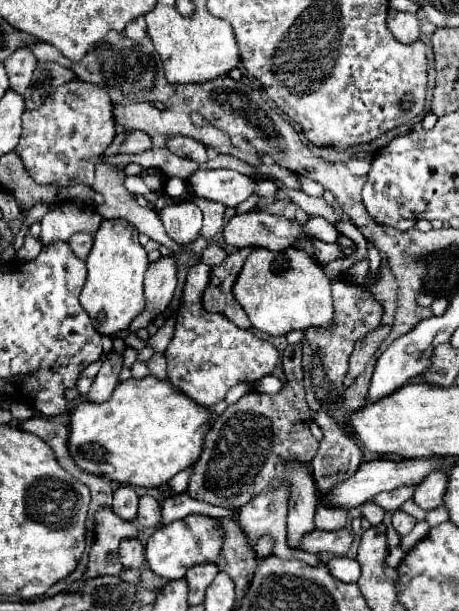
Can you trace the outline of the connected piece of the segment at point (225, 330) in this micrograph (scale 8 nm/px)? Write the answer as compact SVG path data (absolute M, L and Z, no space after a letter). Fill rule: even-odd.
M203 262L187 270L181 304L177 310L175 336L165 350L169 382L185 392L193 402L207 410L213 410L225 394L239 382L255 384L263 376L269 376L279 360L279 352L267 340L255 336L251 330L237 328L229 318L219 312L207 312L203 308L203 292L211 280L211 268Z

